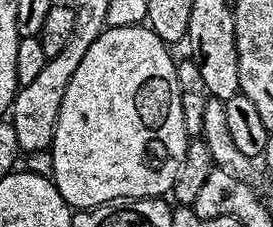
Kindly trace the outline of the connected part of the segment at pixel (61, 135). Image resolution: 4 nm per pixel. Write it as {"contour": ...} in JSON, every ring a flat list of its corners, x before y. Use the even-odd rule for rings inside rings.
{"contour":[[144,24,114,29,106,27,99,35,99,39,91,43,91,48,87,50,87,55,83,55,79,67,75,67,75,75,71,75,71,83,67,83,63,103,59,107,59,119,51,146,51,154,53,153,51,180,57,186,59,195,63,195,63,199,74,210,94,209,97,205,116,203,131,197,161,197,172,190,175,175,179,175,179,163,183,163,187,138,183,127,183,103,177,78,177,61,165,49,168,49,166,42,161,41,159,35,155,35,155,31]]}

